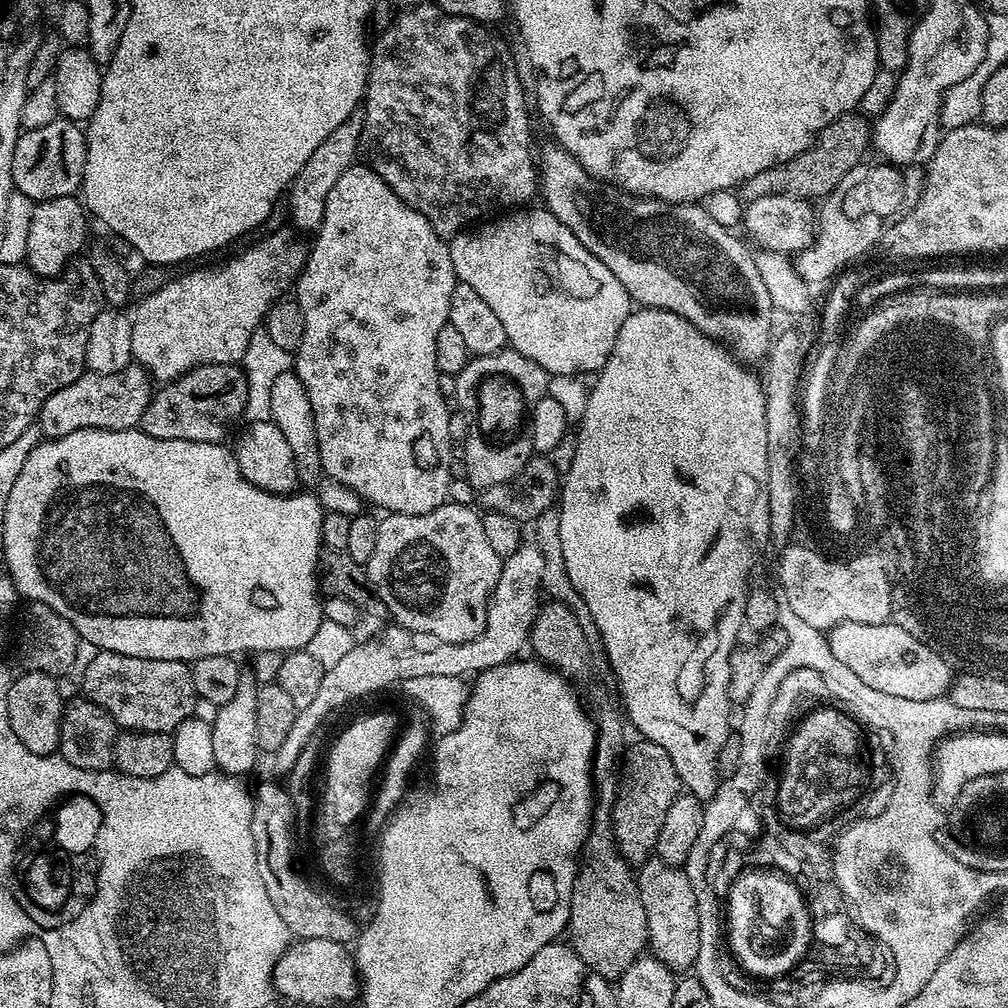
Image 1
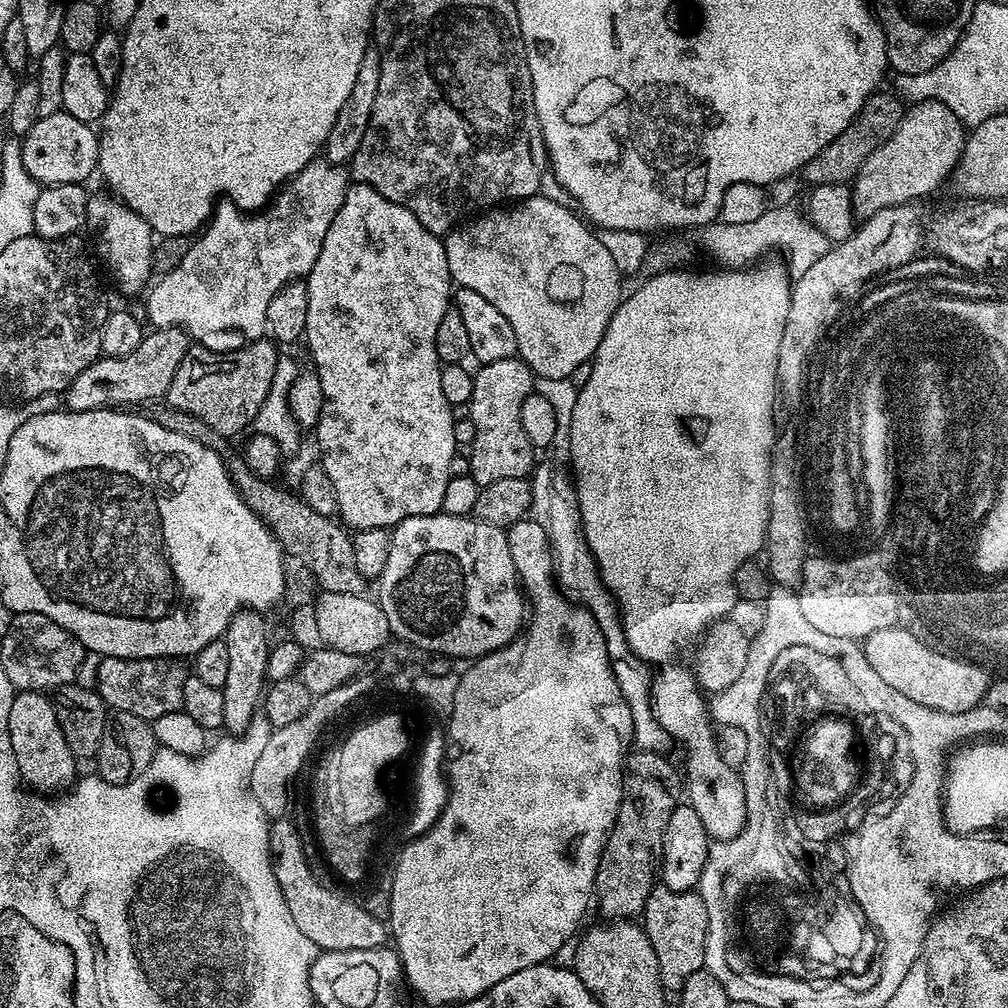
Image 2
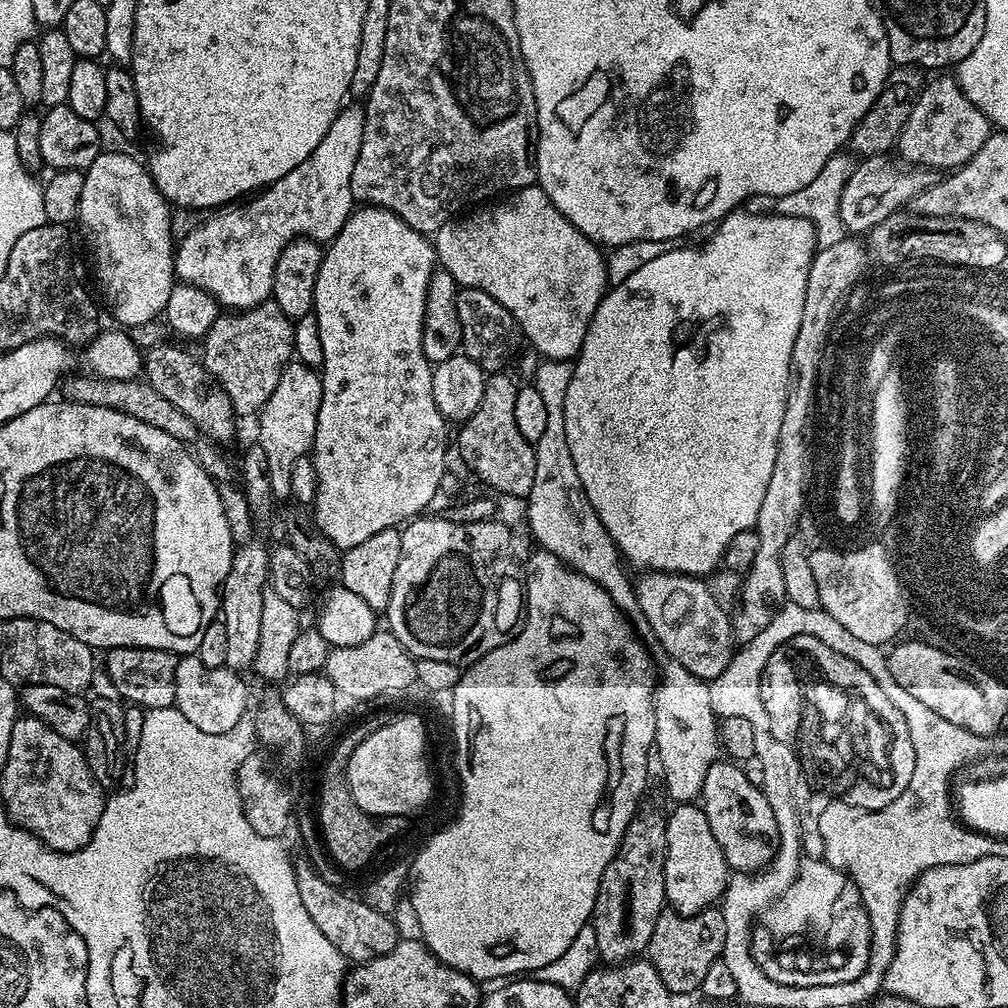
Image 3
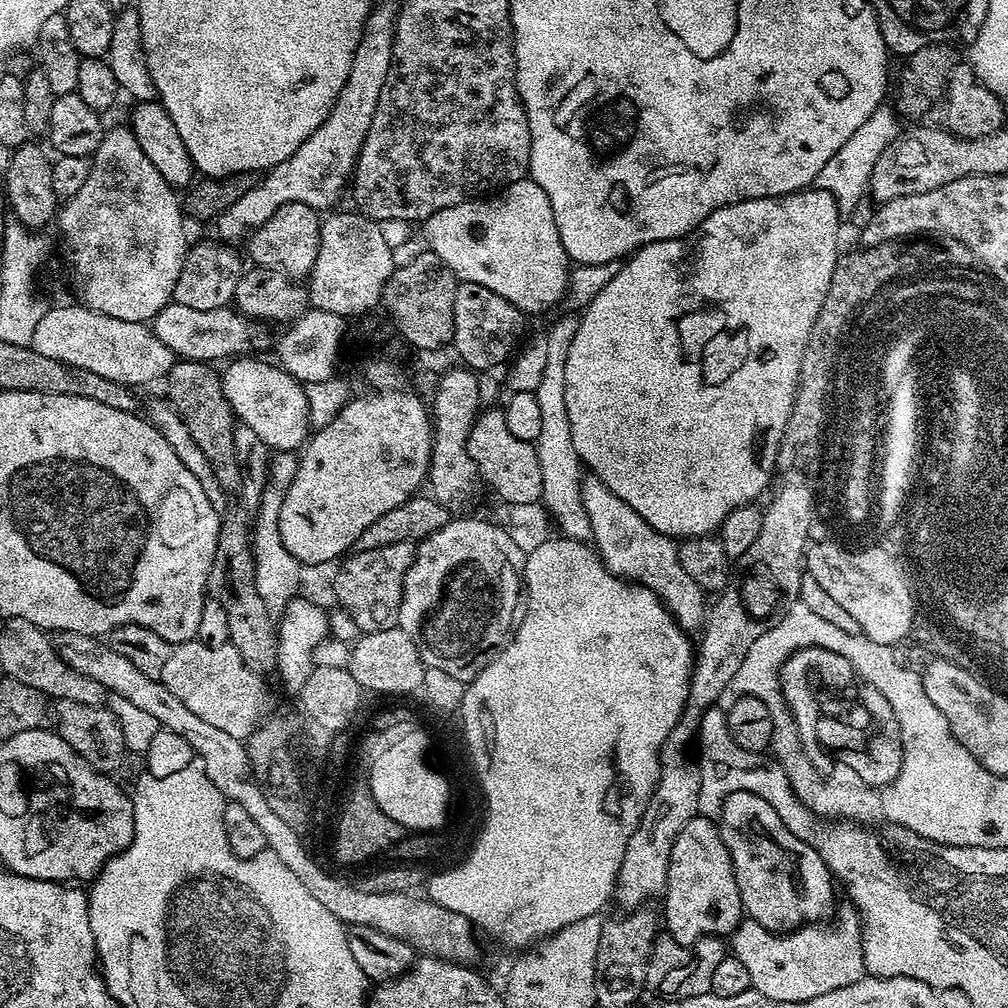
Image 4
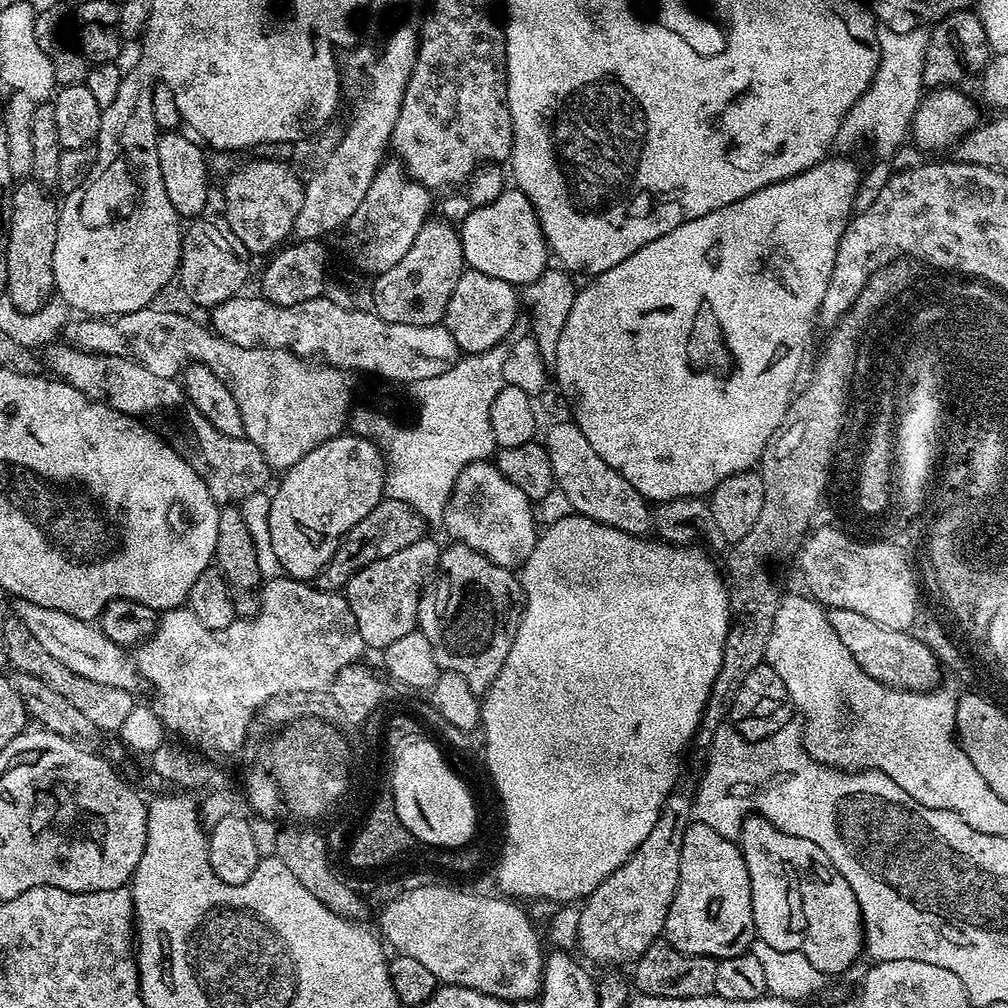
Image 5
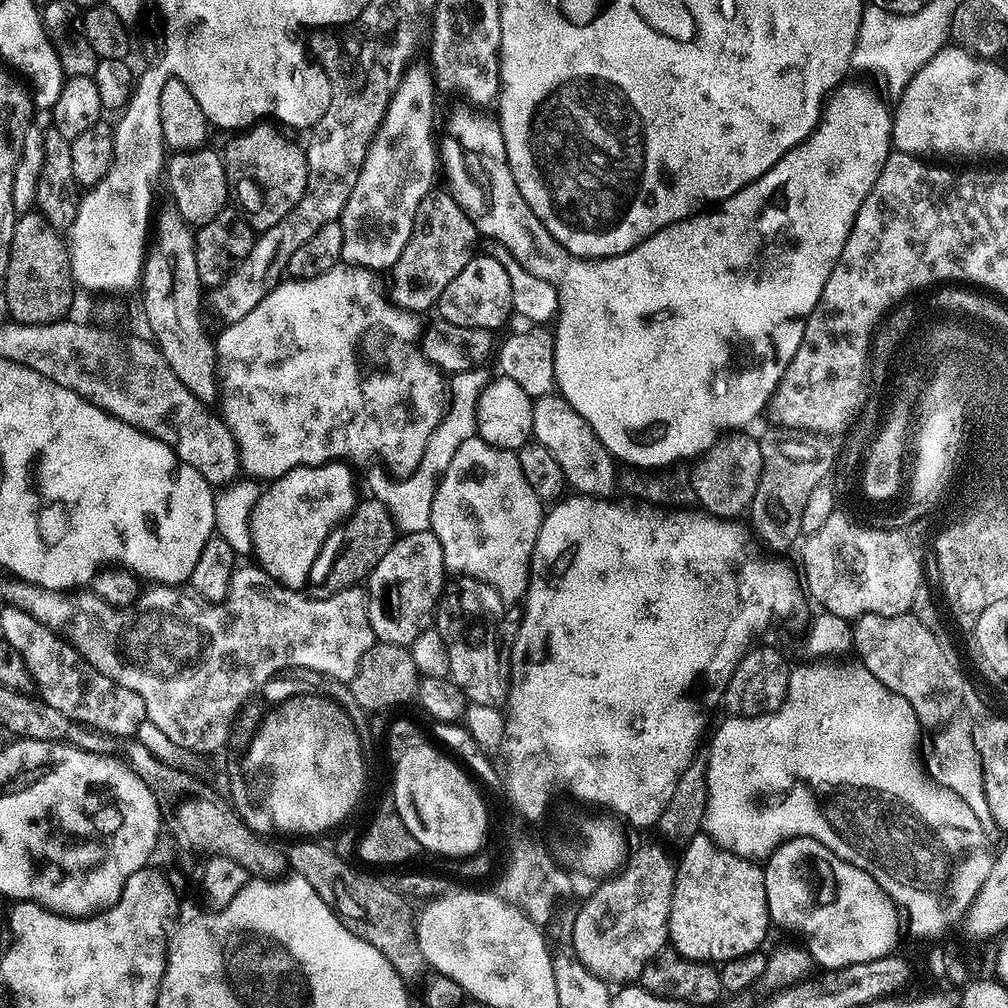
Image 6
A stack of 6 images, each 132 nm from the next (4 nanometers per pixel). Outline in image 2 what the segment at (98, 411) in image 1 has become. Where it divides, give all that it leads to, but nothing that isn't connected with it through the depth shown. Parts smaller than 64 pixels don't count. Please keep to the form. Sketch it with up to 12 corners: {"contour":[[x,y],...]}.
{"contour":[[158,328],[125,356],[86,366],[63,393],[67,411],[167,397],[190,347]]}

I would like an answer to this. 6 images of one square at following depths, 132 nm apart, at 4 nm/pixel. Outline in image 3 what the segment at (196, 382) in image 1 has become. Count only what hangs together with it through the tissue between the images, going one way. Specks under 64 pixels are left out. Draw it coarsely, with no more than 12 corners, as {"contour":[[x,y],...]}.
{"contour":[[275,302],[217,316],[204,369],[255,417],[294,356]]}

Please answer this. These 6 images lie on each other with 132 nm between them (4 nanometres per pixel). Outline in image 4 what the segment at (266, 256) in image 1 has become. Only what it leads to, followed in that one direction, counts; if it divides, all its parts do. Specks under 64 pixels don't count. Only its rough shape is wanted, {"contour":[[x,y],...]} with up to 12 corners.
{"contour":[[373,7],[346,86],[286,162],[216,217],[243,241],[283,204],[332,210],[390,74],[396,12]]}

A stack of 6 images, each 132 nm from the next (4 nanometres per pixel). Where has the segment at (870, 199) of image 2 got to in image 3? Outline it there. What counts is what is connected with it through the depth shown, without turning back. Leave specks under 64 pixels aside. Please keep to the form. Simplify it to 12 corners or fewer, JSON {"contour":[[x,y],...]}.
{"contour":[[953,75],[927,81],[897,141],[903,161],[955,170],[992,125]]}

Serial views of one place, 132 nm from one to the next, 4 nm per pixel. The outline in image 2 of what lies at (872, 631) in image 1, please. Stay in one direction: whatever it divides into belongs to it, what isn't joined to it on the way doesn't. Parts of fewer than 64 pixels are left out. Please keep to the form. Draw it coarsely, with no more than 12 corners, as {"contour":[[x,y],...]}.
{"contour":[[904,626],[864,637],[864,660],[918,706],[984,704],[989,673],[920,648]]}

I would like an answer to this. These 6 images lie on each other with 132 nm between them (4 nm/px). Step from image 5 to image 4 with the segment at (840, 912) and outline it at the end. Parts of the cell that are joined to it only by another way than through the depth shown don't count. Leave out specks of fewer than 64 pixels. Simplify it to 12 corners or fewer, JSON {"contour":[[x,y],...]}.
{"contour":[[735,792],[718,827],[749,920],[820,922],[834,877],[774,806]]}

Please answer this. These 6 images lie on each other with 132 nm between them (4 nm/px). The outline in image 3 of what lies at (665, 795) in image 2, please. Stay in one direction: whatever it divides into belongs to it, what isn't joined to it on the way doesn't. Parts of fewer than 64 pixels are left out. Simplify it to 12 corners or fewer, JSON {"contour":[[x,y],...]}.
{"contour":[[645,807],[598,886],[605,965],[647,949],[665,911],[665,813]]}

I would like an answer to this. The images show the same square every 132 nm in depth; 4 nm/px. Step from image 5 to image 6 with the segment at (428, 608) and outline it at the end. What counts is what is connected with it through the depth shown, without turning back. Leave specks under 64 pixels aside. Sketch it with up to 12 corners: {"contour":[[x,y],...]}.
{"contour":[[460,578],[443,593],[434,627],[450,679],[472,704],[510,699],[500,664],[506,605]]}

